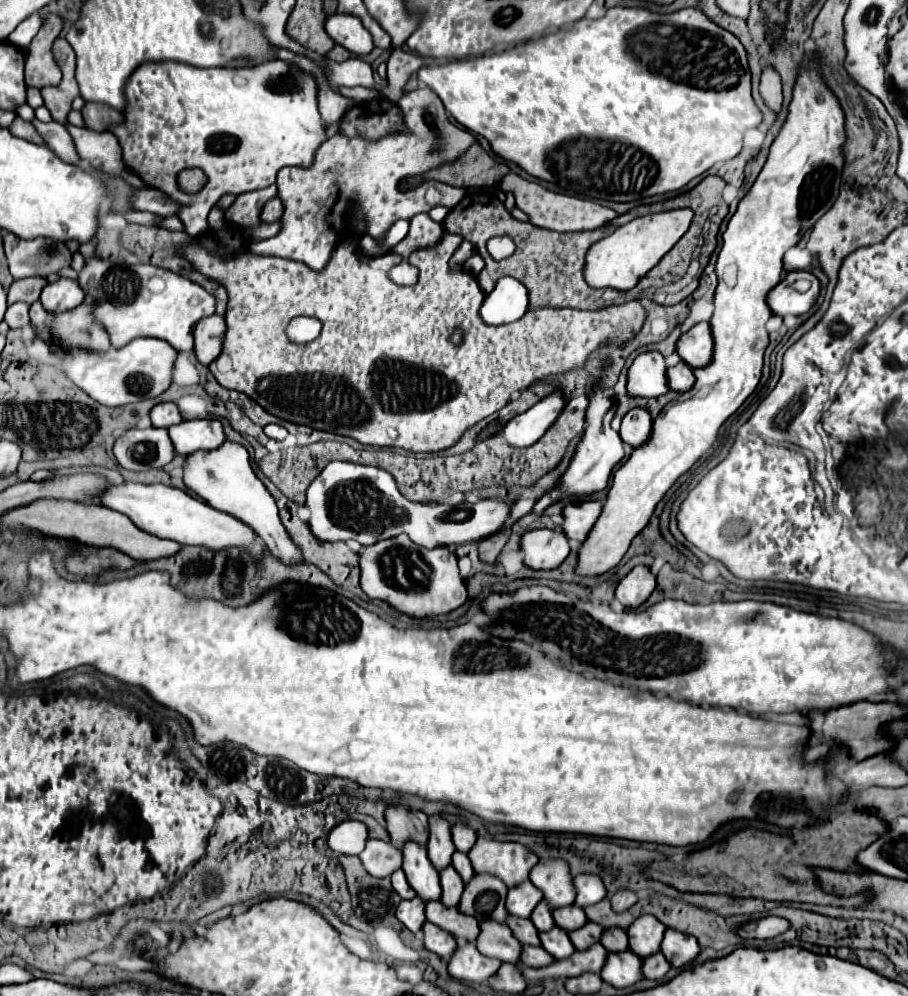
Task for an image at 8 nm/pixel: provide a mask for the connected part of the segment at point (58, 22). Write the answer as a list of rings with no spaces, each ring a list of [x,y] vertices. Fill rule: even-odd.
[[[50,12],[44,20],[44,26],[28,46],[28,58],[26,58],[26,84],[28,86],[50,86],[50,84],[60,84],[62,72],[56,66],[50,46],[52,42],[60,36],[64,20],[56,14]]]

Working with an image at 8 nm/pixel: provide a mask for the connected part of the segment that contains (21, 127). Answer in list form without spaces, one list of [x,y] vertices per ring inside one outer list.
[[[20,116],[14,118],[14,122],[8,126],[8,130],[18,136],[18,138],[26,138],[28,142],[34,142],[34,144],[42,144],[42,138],[40,134],[34,130],[34,126],[30,122],[24,122]]]

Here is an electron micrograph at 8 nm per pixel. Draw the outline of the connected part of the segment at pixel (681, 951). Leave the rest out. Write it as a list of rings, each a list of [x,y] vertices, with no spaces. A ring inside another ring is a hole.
[[[666,930],[660,950],[666,956],[666,960],[674,964],[674,968],[682,968],[700,954],[700,944],[698,940],[694,940],[694,936],[676,930]]]

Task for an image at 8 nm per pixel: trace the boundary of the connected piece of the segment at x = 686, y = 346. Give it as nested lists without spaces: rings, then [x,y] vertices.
[[[700,322],[692,326],[686,334],[682,334],[682,338],[676,344],[676,350],[680,358],[692,368],[702,368],[710,364],[714,354],[714,338],[710,324]]]

